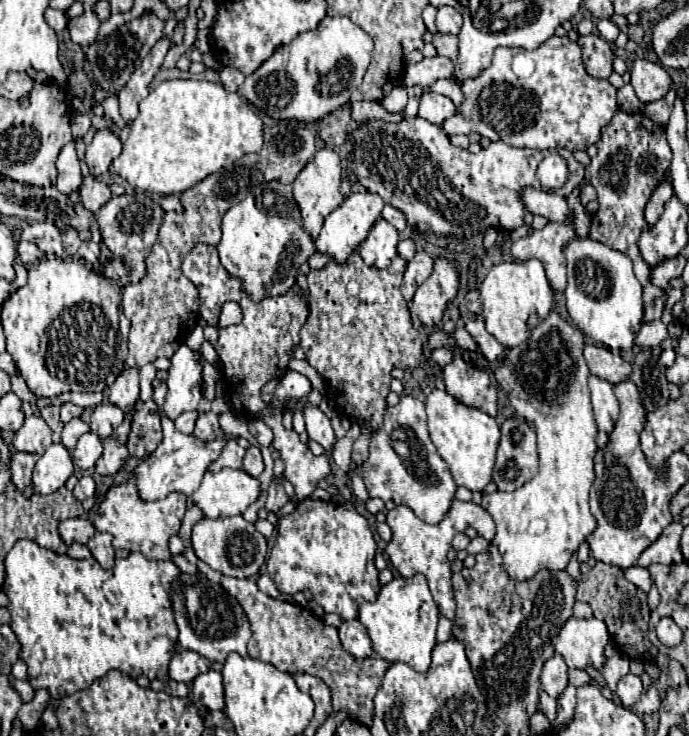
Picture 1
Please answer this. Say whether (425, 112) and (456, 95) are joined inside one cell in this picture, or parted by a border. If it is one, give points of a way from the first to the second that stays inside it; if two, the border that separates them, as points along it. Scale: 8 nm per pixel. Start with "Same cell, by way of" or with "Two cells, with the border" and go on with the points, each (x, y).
Two cells, with the border (429, 88), (432, 92), (436, 92), (436, 94), (441, 94), (442, 96), (446, 96), (446, 98), (452, 100), (452, 102), (457, 107)

